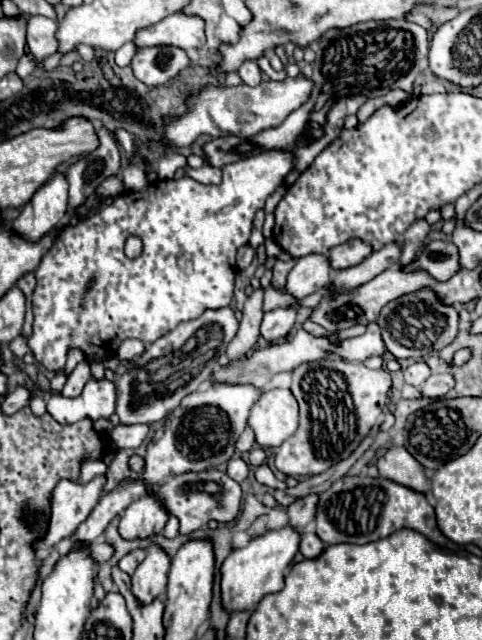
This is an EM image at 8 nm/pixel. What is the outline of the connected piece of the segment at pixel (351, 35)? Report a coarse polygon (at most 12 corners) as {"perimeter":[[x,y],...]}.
{"perimeter":[[368,20],[316,46],[314,90],[280,126],[220,136],[222,168],[272,148],[306,170],[344,118],[426,66],[418,24]]}

